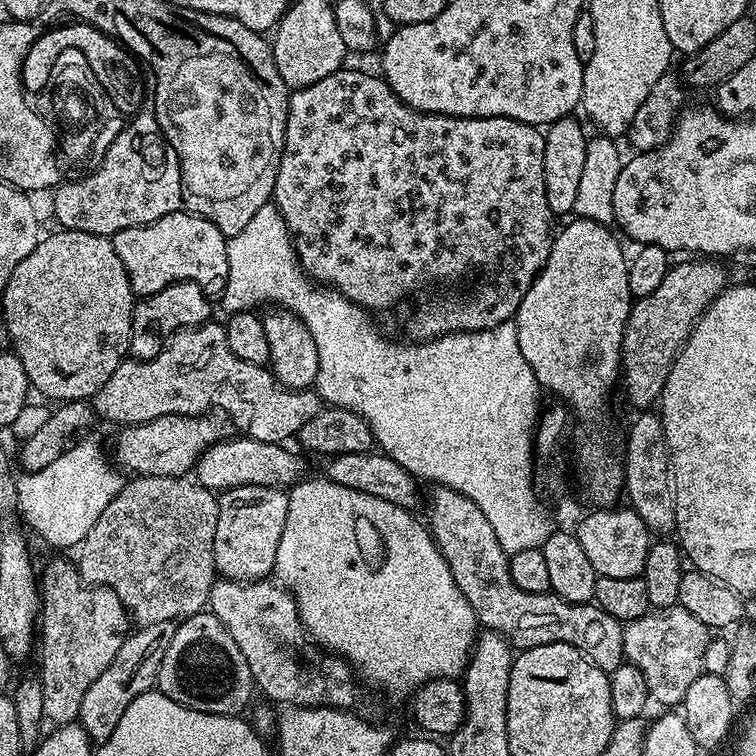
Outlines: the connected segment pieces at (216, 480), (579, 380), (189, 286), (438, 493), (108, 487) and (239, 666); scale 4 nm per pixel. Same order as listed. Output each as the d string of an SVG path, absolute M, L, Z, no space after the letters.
M239 439L222 440L200 455L200 460L194 469L194 480L197 484L213 490L227 490L242 486L266 486L287 490L293 484L298 484L305 479L303 455L295 456L284 444Z
M579 218L569 219L568 222L561 232L559 229L555 233L548 261L537 274L530 290L526 290L514 323L518 330L518 347L522 350L522 358L530 362L530 369L534 370L541 389L548 391L549 388L556 395L555 399L566 405L575 423L576 420L580 423L581 430L592 432L596 424L607 418L612 387L615 384L617 387L622 376L620 347L634 297L630 294L629 257L624 256L621 237L607 224Z
M183 280L177 284L166 286L154 294L137 299L136 309L132 311L132 337L128 343L131 355L137 360L149 360L154 358L164 348L164 343L169 336L179 332L181 328L195 328L197 324L207 324L213 319L212 304L201 285L195 284L193 280Z
M443 486L431 490L426 527L432 534L432 541L446 558L446 566L450 566L454 582L458 582L458 590L462 590L466 602L470 602L481 629L502 634L516 650L550 642L566 642L609 674L625 663L624 624L621 621L592 602L571 604L551 591L526 594L524 590L518 590L518 586L514 586L514 578L510 578L508 556L502 546L498 546L498 537L486 514L482 514L466 494L458 494L458 490Z
M84 440L65 448L44 470L21 475L16 481L16 489L23 523L29 529L32 527L52 548L75 549L81 545L102 510L125 486L121 469L113 466L110 460L109 464L98 441Z
M208 610L194 613L176 624L174 638L170 638L170 646L166 646L166 654L160 663L156 684L158 691L169 696L174 702L206 714L240 716L243 708L251 702L252 692L254 696L250 666L242 655L242 650L238 650L238 642L230 638L230 630L226 630L226 626L222 626L222 622L218 622L218 618Z

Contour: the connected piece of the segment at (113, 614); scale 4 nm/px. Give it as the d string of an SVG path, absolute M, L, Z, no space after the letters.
M52 560L42 568L42 621L39 625L38 656L40 652L40 673L38 679L42 686L42 726L41 733L47 734L67 724L77 723L82 710L82 698L86 690L98 679L98 674L114 662L114 654L129 635L130 615L118 594L105 587L91 587L80 579L77 565L64 560Z

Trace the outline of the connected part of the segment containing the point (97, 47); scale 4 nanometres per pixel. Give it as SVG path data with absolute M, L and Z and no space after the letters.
M68 22L61 28L52 28L41 31L40 37L30 46L30 54L26 54L26 62L22 62L22 83L24 84L25 93L35 94L50 82L52 73L57 71L61 63L60 55L63 52L81 52L84 60L88 63L87 71L92 79L102 82L107 103L113 109L120 112L128 112L132 107L135 109L136 91L140 88L141 65L135 56L127 48L121 46L109 33L99 32L92 22Z

